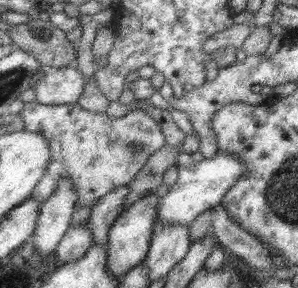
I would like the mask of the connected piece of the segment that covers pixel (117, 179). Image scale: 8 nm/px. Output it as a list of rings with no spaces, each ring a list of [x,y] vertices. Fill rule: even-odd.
[[[32,101],[24,103],[18,115],[24,129],[40,133],[50,149],[50,163],[29,195],[30,199],[40,204],[56,189],[58,177],[68,177],[76,193],[74,209],[90,208],[104,193],[128,185],[150,154],[165,145],[158,123],[140,111],[129,111],[125,116],[114,119],[105,113],[85,111],[76,102],[41,105]],[[136,148],[140,148],[140,151],[136,151]]]

